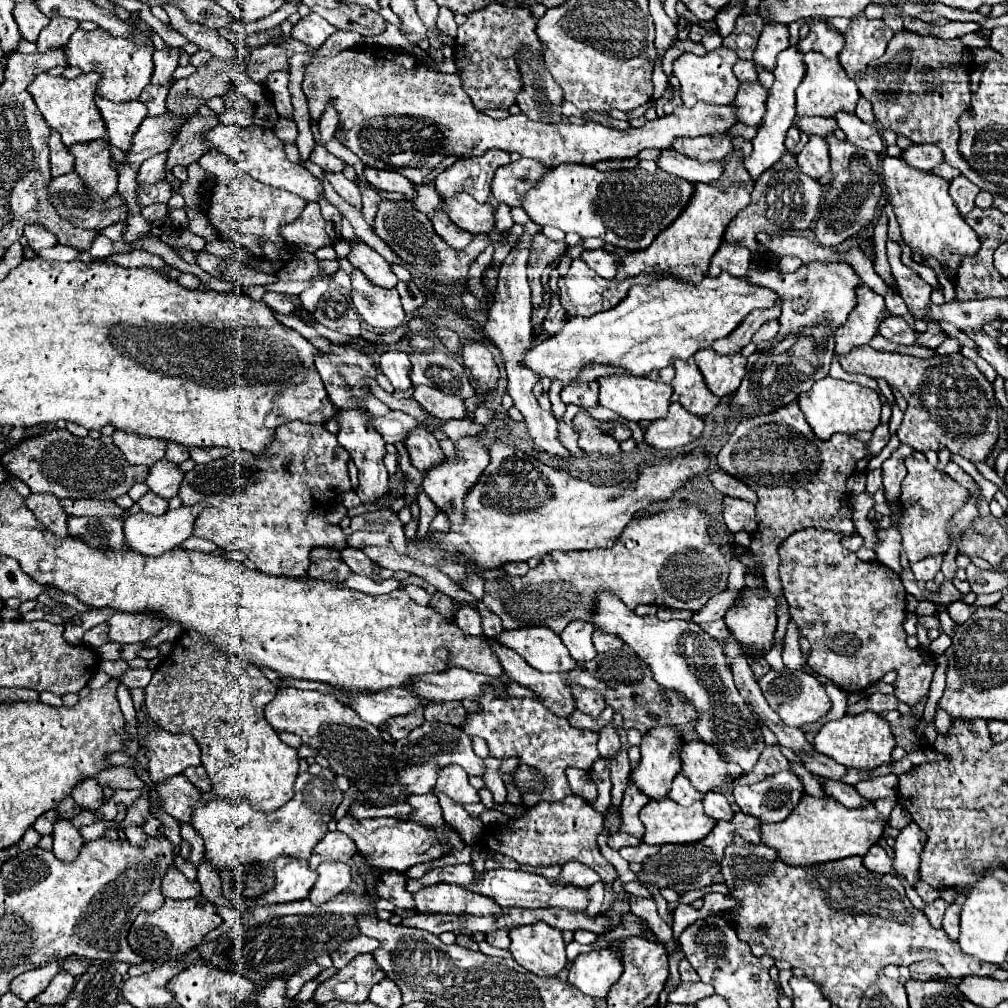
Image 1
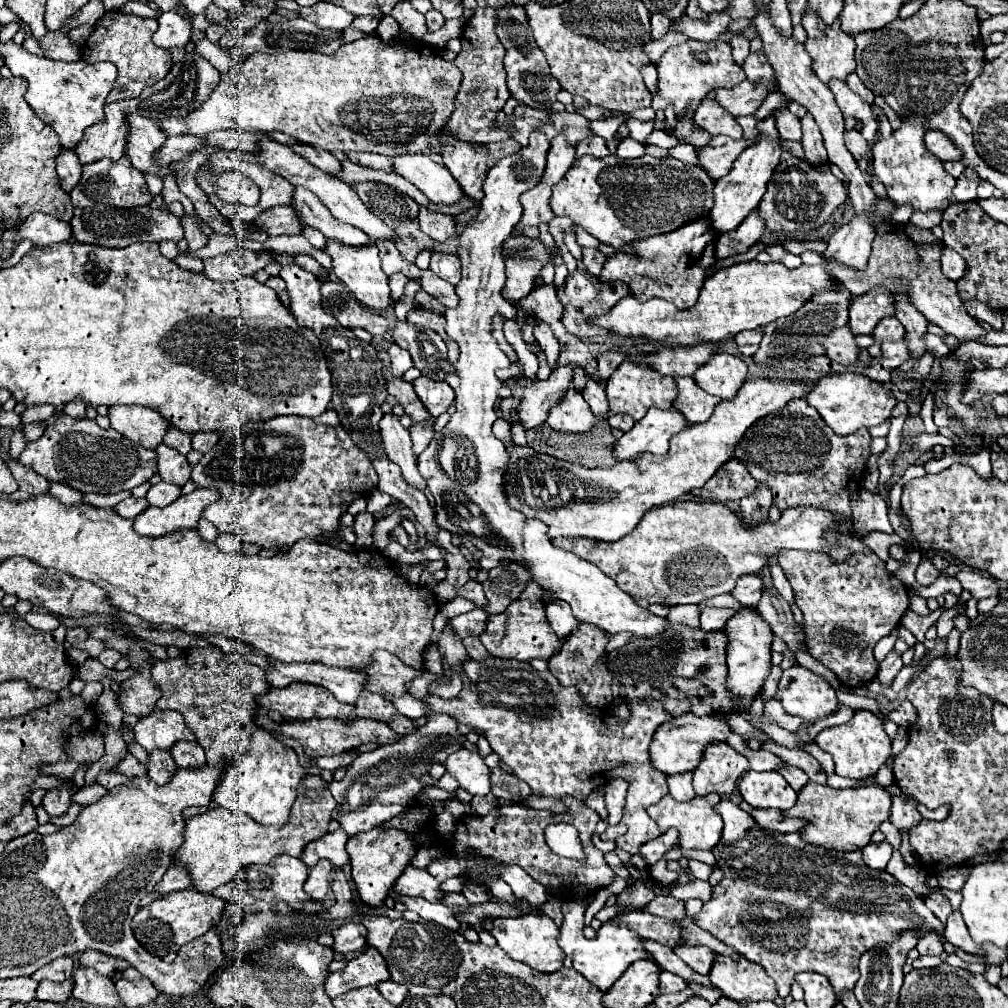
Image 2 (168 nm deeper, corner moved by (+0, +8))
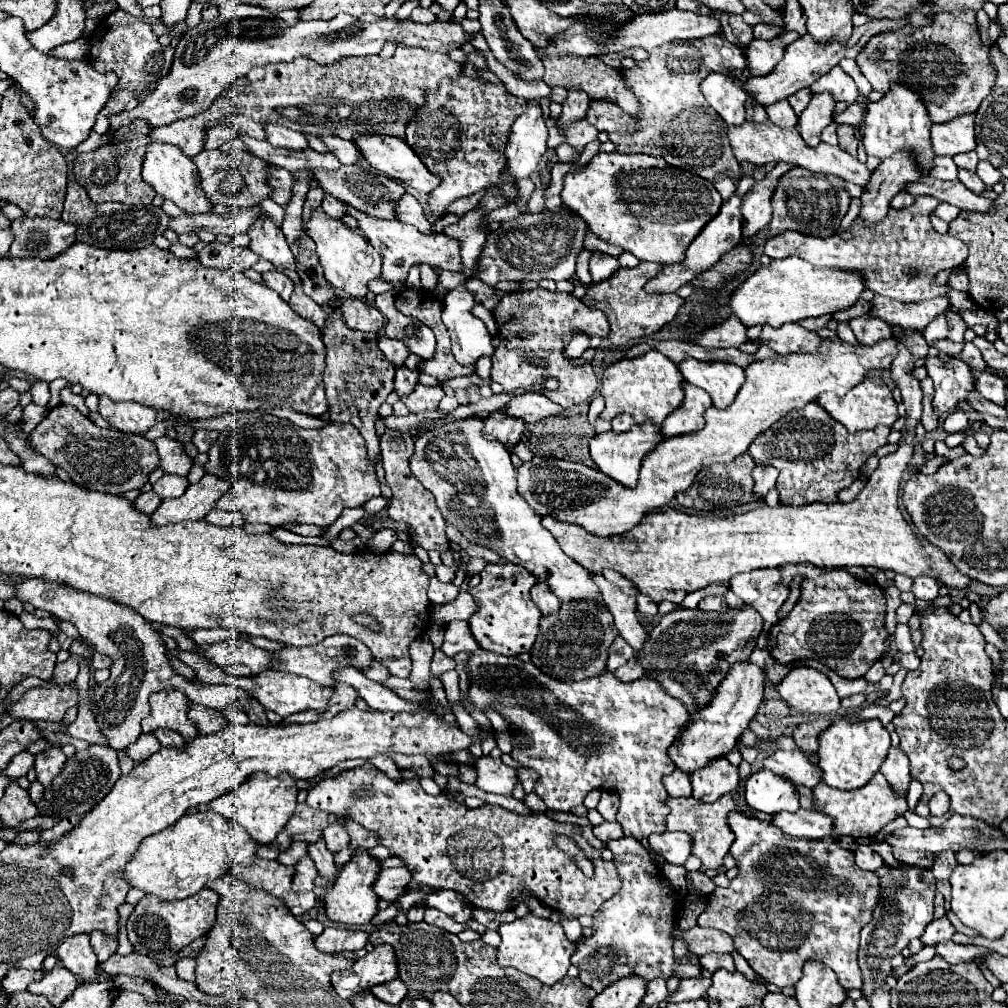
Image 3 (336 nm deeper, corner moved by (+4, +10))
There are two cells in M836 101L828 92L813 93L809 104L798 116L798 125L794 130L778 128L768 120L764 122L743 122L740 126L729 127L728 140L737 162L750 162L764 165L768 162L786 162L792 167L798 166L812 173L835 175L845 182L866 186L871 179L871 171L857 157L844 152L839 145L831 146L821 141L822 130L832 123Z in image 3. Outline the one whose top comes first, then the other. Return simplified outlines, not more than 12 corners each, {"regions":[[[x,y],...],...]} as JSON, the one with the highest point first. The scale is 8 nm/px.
{"regions":[[[813,93],[798,116],[797,129],[807,146],[821,142],[832,123],[836,101]],[[769,119],[729,127],[740,163],[786,162],[864,187],[872,172],[839,145],[807,146]]]}

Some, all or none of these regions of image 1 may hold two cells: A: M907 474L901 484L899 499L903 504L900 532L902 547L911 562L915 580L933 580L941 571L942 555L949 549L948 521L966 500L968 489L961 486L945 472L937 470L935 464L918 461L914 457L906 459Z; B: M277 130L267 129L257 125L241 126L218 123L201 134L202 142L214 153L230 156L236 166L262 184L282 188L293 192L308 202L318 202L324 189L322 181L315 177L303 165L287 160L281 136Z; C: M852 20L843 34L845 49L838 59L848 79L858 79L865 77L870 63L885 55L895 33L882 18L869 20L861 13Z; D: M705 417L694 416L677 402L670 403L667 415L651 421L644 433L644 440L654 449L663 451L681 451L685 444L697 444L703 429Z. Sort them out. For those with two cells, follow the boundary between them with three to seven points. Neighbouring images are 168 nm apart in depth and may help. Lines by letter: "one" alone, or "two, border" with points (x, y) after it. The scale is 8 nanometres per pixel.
A: two, border (941, 555), (923, 557), (911, 563)
B: one
C: one
D: one

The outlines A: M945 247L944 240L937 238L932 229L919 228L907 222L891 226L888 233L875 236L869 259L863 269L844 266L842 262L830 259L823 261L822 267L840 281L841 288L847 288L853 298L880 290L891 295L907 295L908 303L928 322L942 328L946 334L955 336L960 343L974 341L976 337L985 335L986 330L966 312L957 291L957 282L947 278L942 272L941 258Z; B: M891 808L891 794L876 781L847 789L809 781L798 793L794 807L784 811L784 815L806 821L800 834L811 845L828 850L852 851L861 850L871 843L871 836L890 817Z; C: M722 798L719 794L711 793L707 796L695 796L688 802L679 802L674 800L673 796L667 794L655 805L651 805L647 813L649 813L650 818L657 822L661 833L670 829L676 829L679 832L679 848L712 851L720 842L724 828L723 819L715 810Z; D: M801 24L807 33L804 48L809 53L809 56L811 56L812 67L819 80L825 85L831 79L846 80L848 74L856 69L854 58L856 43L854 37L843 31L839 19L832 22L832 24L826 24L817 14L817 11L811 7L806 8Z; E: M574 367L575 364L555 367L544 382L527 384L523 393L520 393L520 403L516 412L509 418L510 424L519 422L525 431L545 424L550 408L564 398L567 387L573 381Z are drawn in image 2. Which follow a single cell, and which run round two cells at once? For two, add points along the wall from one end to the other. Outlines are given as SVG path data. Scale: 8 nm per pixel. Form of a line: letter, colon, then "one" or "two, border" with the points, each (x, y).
A: one
B: one
C: one
D: one
E: one

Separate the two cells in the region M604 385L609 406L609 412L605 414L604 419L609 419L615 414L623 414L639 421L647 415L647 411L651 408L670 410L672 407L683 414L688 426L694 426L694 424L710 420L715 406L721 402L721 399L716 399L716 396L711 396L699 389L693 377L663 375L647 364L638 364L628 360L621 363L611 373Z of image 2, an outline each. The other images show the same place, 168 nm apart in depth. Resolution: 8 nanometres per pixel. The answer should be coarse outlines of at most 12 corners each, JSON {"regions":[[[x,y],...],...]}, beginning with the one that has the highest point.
{"regions":[[[628,360],[604,385],[609,412],[639,421],[670,410],[674,377]],[[674,377],[678,396],[672,408],[688,426],[711,419],[721,402],[693,377]]]}

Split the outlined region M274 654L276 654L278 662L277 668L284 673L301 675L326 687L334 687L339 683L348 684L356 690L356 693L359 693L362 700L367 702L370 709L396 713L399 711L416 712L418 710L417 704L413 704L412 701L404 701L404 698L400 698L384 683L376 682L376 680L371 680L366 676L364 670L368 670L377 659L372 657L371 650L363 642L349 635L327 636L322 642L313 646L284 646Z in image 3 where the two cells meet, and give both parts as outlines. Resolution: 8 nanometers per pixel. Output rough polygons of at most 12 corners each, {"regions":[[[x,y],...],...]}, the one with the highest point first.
{"regions":[[[346,634],[284,646],[277,668],[334,687],[338,669],[368,670],[377,659]],[[347,666],[336,670],[370,709],[416,712],[417,704],[404,701],[384,683]]]}

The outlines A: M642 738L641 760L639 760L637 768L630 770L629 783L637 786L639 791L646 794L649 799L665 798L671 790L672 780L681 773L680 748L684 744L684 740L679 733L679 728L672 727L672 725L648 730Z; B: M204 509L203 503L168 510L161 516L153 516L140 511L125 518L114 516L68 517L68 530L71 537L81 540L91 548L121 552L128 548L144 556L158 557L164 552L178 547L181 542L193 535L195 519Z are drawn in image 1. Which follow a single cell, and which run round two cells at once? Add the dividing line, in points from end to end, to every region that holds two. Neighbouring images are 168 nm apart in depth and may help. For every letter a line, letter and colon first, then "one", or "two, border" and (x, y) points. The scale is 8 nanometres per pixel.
A: one
B: two, border (124, 518), (122, 531), (124, 544), (127, 547)

